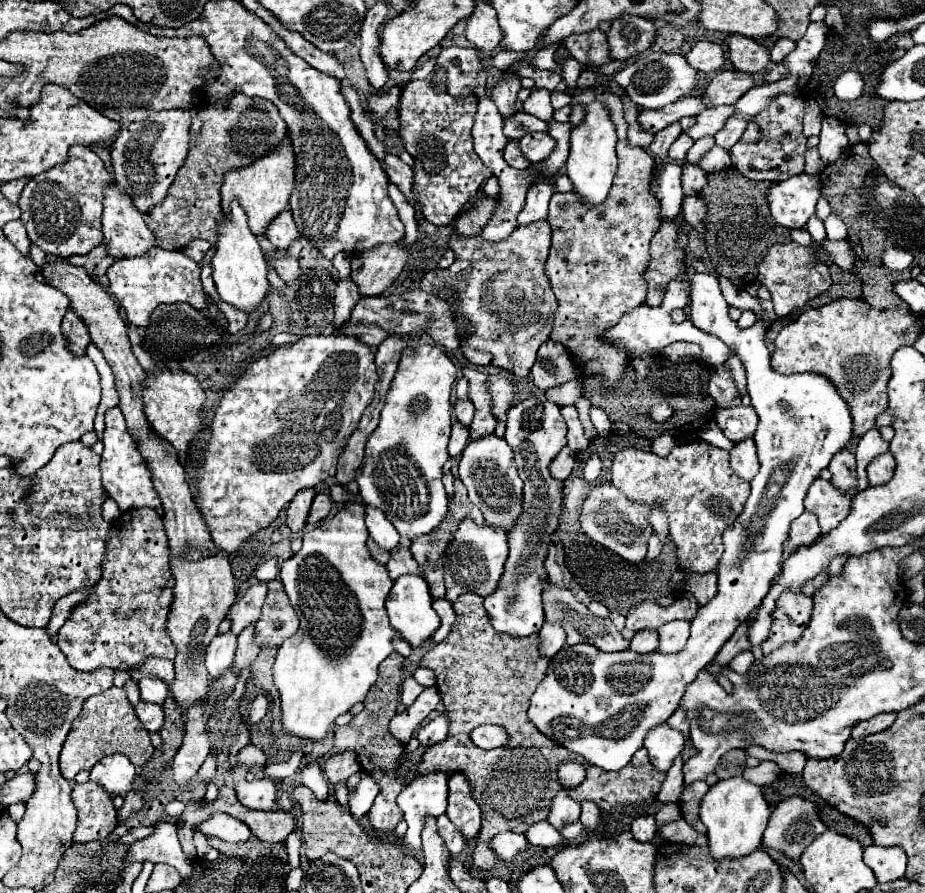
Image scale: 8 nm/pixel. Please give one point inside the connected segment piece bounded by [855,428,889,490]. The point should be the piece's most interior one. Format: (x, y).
(871, 445)

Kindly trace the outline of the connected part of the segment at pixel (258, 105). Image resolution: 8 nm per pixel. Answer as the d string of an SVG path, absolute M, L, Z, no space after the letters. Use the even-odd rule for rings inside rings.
M233 92L229 104L217 102L191 108L191 142L185 164L179 168L175 182L163 204L155 206L147 224L157 234L157 246L163 250L183 250L185 244L201 238L217 242L221 226L221 184L229 170L239 170L251 162L277 150L287 138L287 126L271 100L251 98L243 92Z

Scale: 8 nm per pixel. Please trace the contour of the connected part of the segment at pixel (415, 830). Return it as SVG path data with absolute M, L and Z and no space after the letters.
M429 774L409 784L397 798L399 808L405 814L407 832L403 848L409 854L421 852L421 832L429 816L439 816L447 808L447 774Z

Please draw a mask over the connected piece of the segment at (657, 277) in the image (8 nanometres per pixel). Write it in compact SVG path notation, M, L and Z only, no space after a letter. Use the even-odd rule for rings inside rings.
M665 220L651 240L651 260L643 274L647 282L645 306L661 306L667 292L667 282L679 278L685 272L685 252L679 246L677 238L677 224Z

